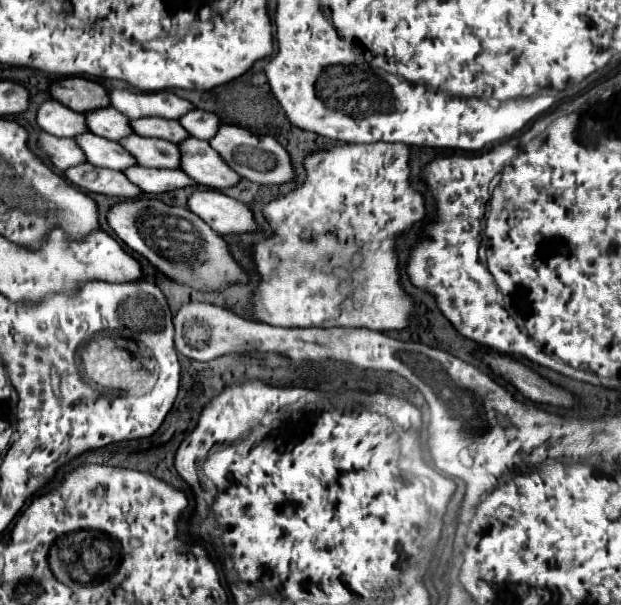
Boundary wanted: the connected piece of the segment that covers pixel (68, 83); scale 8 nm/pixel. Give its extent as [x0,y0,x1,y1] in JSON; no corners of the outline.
[49,76,109,112]

